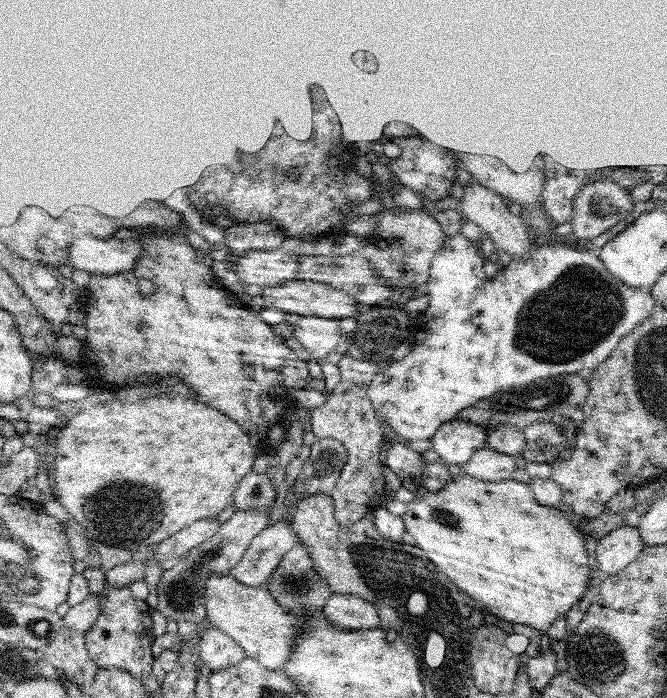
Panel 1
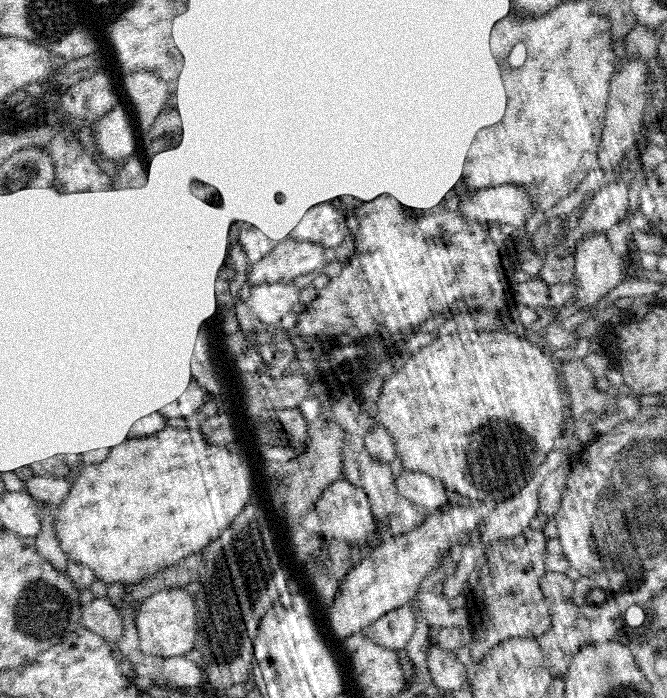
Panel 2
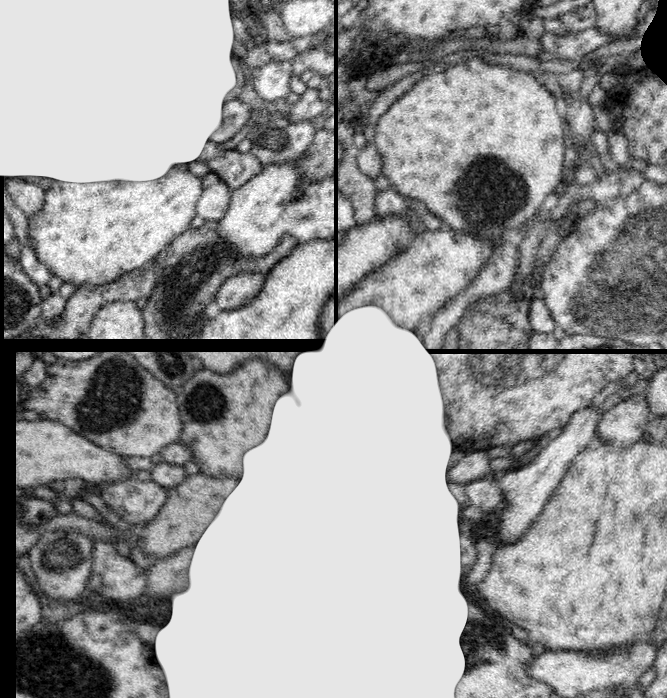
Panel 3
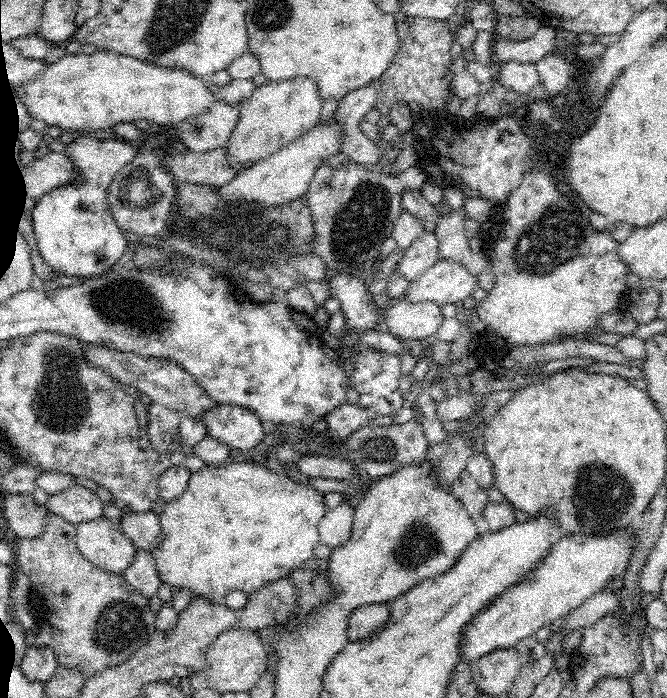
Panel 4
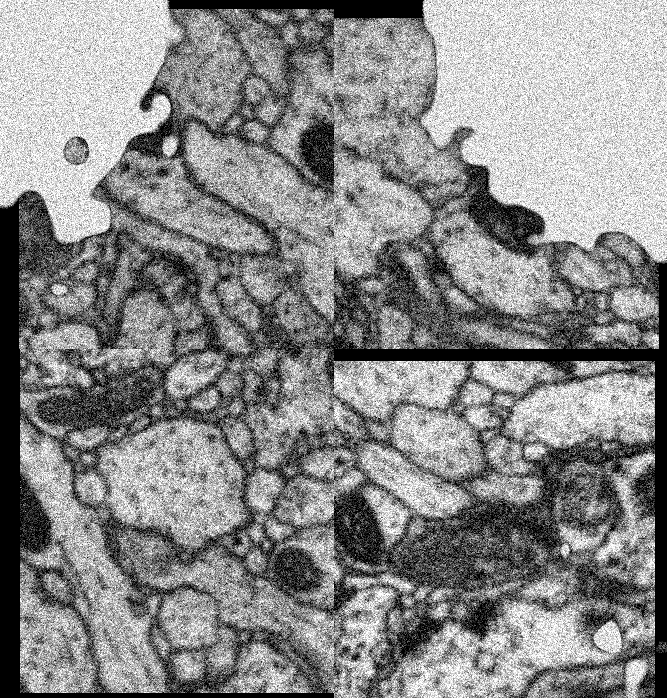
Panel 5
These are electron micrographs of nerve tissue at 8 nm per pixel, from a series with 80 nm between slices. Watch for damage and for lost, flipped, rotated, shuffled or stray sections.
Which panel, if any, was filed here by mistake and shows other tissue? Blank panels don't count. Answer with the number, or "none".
none

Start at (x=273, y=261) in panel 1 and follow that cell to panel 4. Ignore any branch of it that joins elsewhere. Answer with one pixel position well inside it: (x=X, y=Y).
(x=452, y=235)

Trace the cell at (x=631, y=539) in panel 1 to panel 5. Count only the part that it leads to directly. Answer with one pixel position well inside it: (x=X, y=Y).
(x=308, y=502)

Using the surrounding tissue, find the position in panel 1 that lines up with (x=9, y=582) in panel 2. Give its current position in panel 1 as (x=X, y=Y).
(x=626, y=623)

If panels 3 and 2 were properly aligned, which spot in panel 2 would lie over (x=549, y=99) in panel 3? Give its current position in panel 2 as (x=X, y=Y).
(x=537, y=350)

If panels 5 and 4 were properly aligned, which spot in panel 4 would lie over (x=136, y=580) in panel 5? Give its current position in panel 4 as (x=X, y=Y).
(x=287, y=620)

